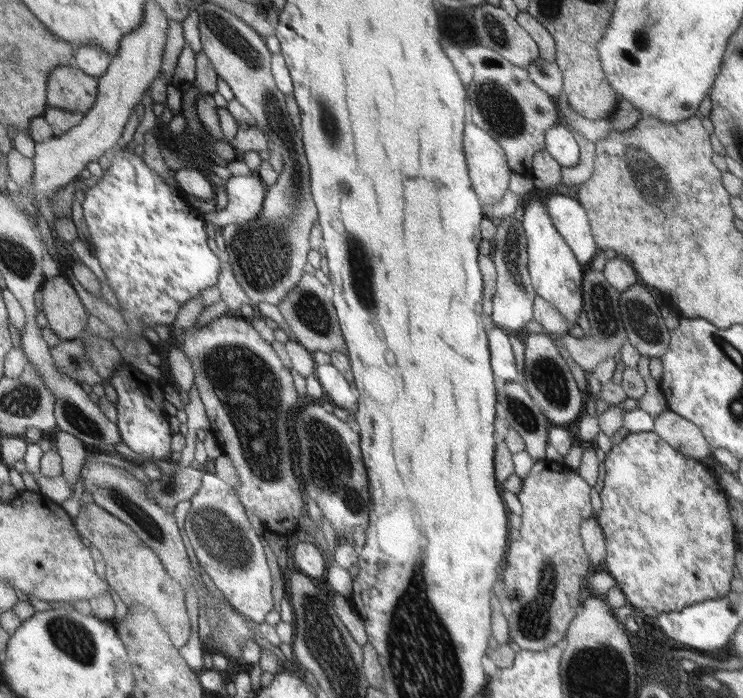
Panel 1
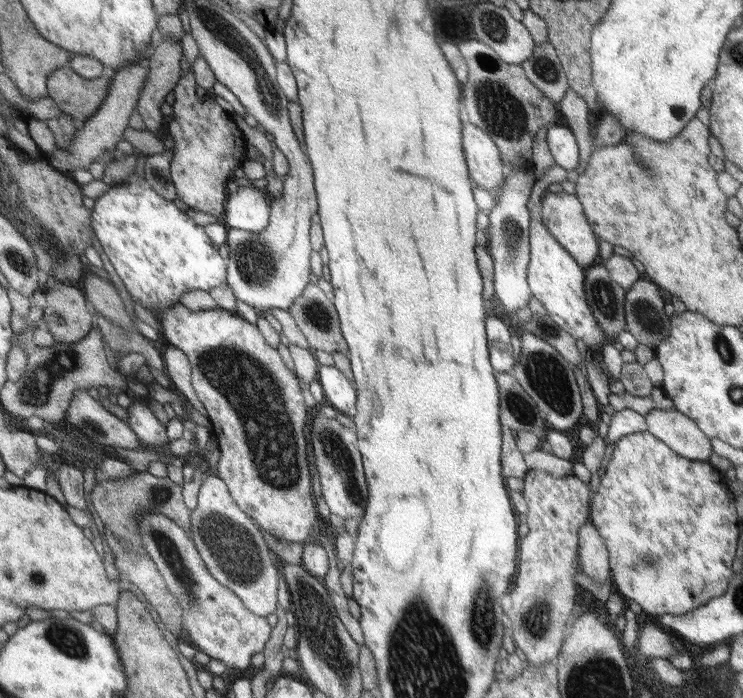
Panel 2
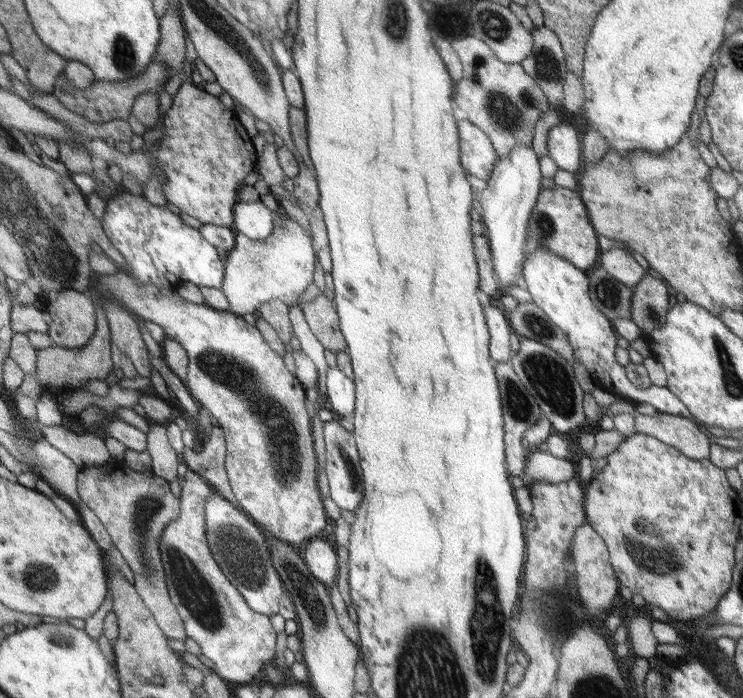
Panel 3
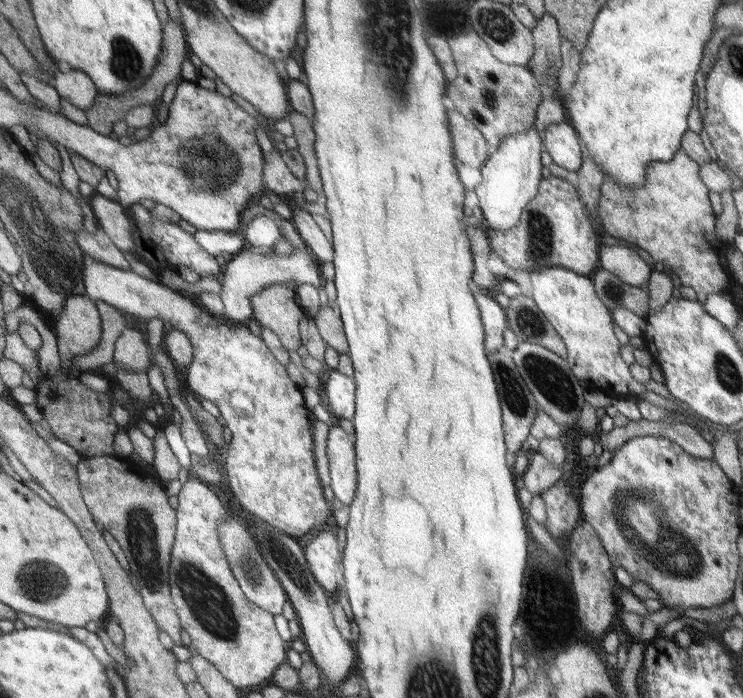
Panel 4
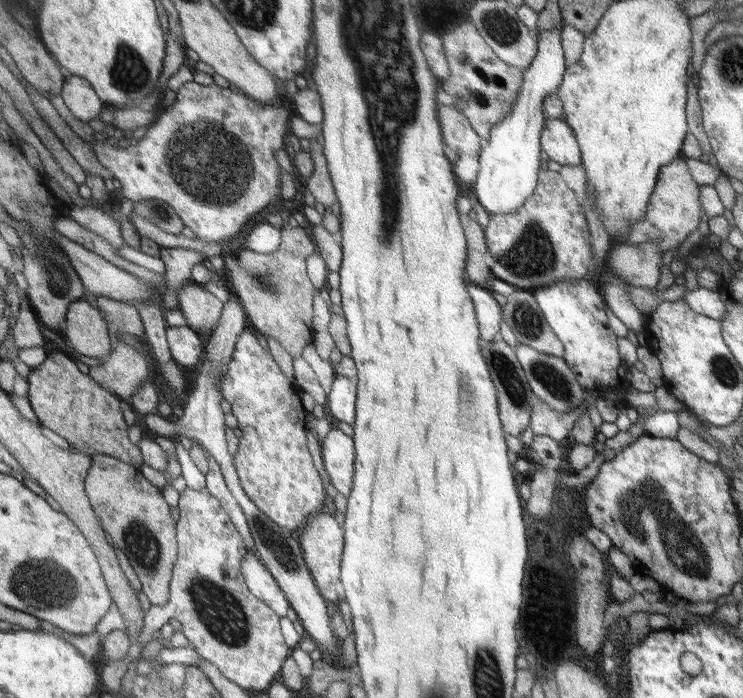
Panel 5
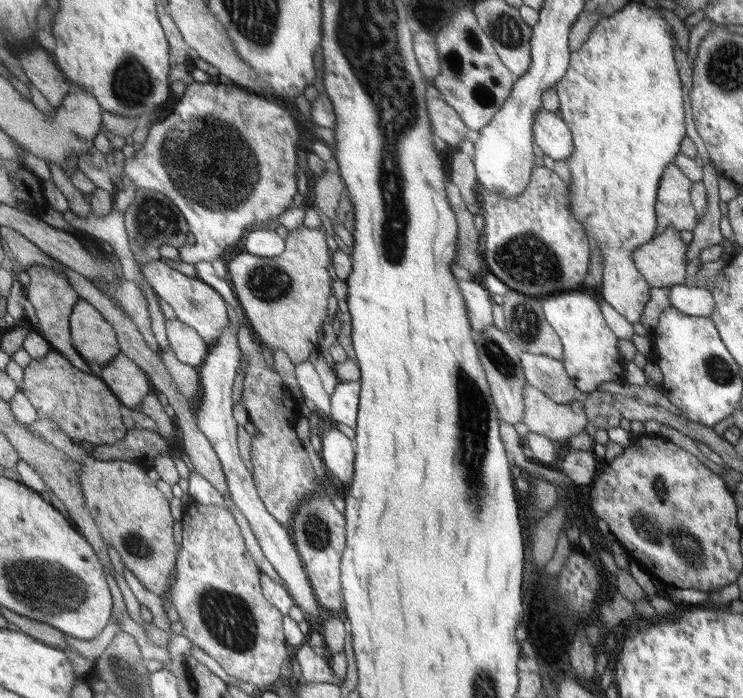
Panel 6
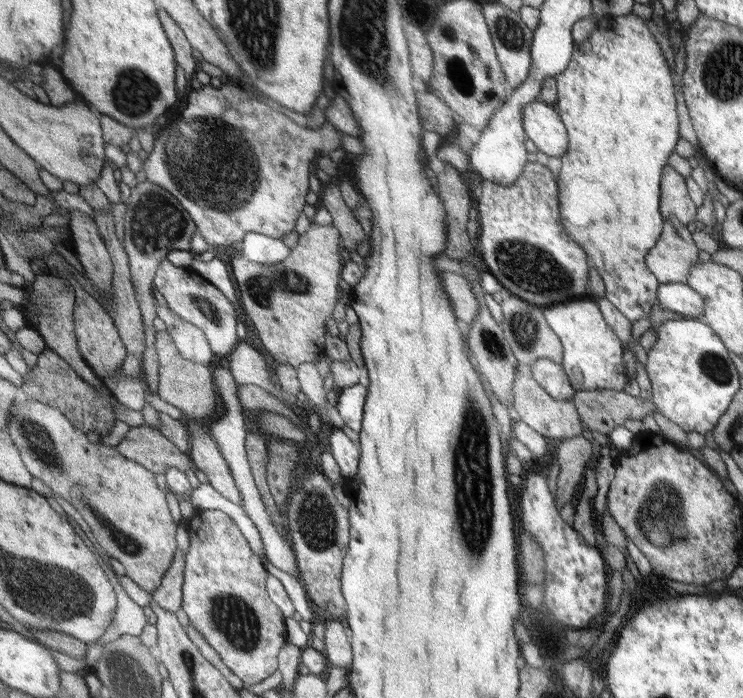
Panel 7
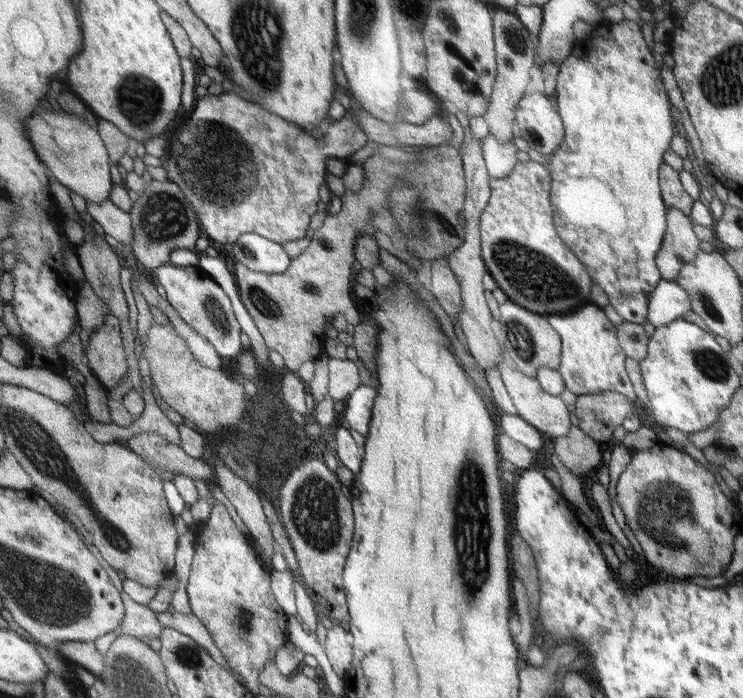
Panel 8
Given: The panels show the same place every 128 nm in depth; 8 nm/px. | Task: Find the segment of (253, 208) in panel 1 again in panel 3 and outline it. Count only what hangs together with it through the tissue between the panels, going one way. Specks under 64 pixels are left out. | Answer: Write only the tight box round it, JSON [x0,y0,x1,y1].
[232,202,273,240]

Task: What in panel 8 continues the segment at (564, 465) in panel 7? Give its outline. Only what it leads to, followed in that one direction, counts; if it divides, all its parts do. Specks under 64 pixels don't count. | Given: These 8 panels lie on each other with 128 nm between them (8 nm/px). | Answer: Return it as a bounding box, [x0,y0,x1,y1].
[553,425,601,478]

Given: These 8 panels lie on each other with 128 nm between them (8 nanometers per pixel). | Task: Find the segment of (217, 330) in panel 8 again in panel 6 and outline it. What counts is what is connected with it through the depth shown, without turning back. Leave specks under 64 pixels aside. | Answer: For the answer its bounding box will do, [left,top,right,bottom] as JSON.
[140,259,229,345]

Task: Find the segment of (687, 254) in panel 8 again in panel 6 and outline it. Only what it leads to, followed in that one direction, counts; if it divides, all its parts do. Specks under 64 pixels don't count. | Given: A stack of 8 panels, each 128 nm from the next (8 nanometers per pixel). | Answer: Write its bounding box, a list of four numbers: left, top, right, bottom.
[632,227,688,289]

